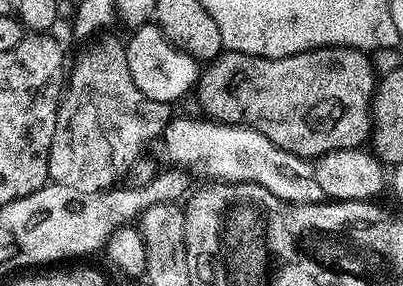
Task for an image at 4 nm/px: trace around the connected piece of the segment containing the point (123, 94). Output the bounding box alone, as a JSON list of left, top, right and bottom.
[48,37,173,192]

